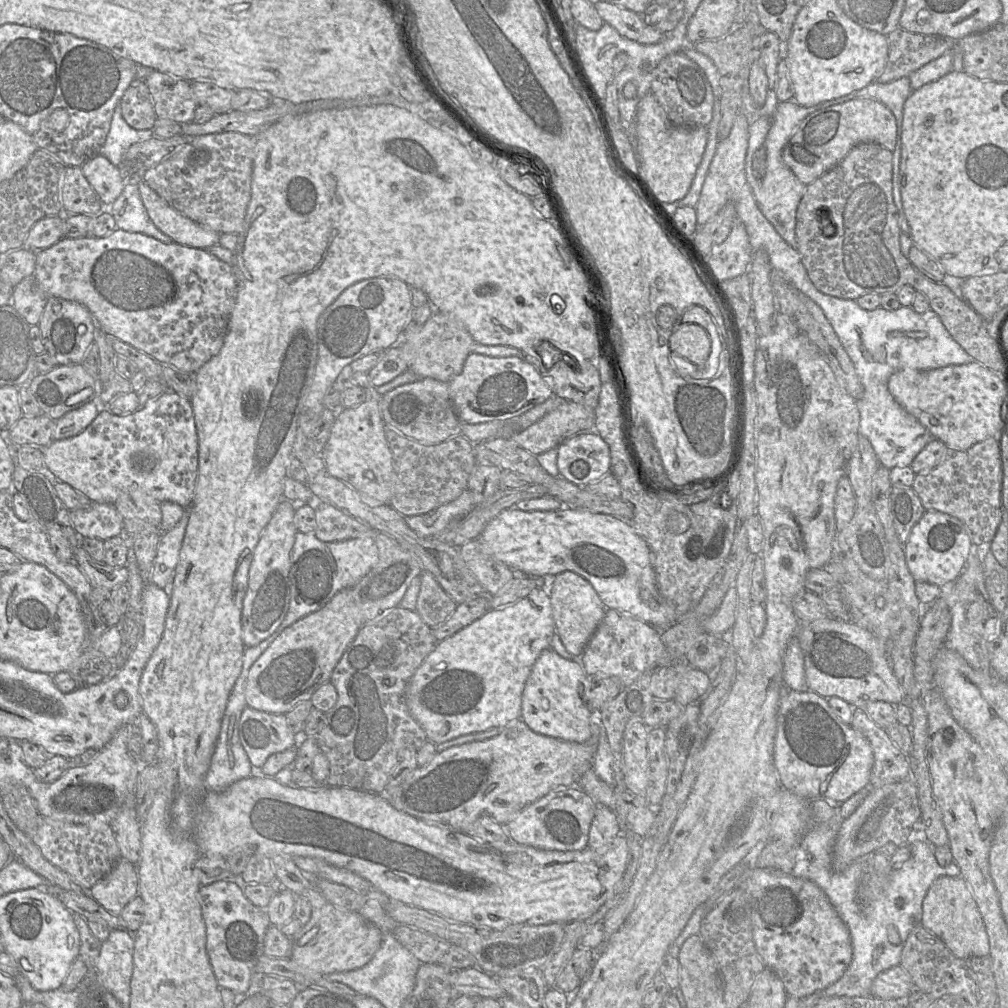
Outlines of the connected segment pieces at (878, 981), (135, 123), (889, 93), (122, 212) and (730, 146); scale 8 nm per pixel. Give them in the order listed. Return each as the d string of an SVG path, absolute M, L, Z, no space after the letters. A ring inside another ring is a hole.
M899 965L876 976L871 986L871 996L904 1001L913 990L912 978Z
M135 79L120 101L125 122L135 130L150 130L157 119L148 87L144 81Z
M907 76L897 80L882 83L873 81L866 87L854 91L848 95L842 96L843 99L834 99L834 105L842 104L858 98L871 98L884 104L890 109L897 123L896 147L893 151L892 161L892 183L893 183L893 200L899 214L899 227L902 233L911 237L910 227L905 216L901 192L900 192L900 160L901 160L901 144L902 144L902 122L903 108L907 98L912 93L910 79Z
M125 183L122 193L108 209L119 230L140 233L165 244L174 243L157 229L149 218L137 185Z
M740 111L729 136L718 143L700 198L694 207L698 228L712 219L725 204L733 203L737 213L737 220L745 226L753 250L764 250L769 256L772 269L781 272L791 283L808 280L809 284L814 285L802 264L799 252L778 234L773 225L762 214L746 180L745 159L748 149L749 126L748 118Z

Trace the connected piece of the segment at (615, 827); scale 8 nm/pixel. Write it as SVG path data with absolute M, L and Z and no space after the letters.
M597 804L588 838L588 846L597 849L611 843L619 834L621 827L615 813L608 807Z

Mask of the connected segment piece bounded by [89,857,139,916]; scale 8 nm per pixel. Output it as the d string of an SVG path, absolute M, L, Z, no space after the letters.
M121 857L112 870L90 888L89 895L106 911L119 916L123 908L139 895L136 866Z

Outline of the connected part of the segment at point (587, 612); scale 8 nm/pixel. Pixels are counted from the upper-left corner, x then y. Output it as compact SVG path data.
M573 571L561 572L550 580L548 594L551 600L556 633L567 651L575 657L580 657L604 618L607 608L593 586Z

